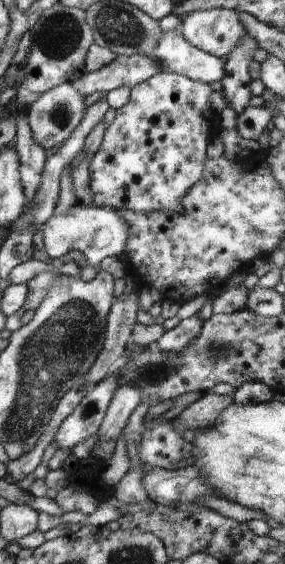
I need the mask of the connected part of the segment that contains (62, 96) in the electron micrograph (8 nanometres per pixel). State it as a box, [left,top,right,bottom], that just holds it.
[27,82,87,150]

